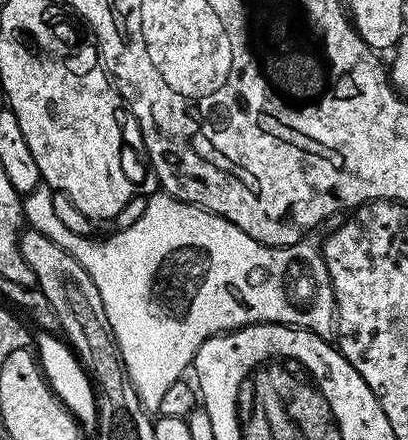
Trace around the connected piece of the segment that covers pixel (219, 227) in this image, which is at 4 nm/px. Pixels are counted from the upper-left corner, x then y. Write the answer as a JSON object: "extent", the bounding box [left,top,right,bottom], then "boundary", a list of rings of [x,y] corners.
{"extent":[22,185,335,413],"boundary":[[[40,185],[22,196],[23,218],[26,226],[37,233],[45,233],[45,237],[49,237],[49,241],[57,241],[57,245],[61,245],[61,249],[65,249],[70,253],[85,269],[85,273],[89,273],[89,277],[93,277],[93,285],[97,285],[97,293],[101,293],[101,305],[105,309],[105,317],[109,317],[111,331],[115,334],[115,340],[121,349],[121,357],[125,361],[125,369],[127,370],[129,381],[141,401],[143,410],[148,413],[158,412],[161,405],[161,397],[165,397],[166,391],[169,390],[169,385],[180,382],[186,376],[183,375],[186,371],[188,374],[189,368],[194,364],[197,349],[201,349],[201,345],[205,345],[205,341],[209,337],[225,335],[228,331],[235,331],[239,327],[248,327],[254,323],[286,323],[292,327],[302,327],[304,331],[311,331],[314,335],[322,335],[324,337],[330,336],[334,332],[335,294],[333,293],[333,285],[327,272],[327,266],[323,260],[323,252],[318,242],[307,243],[308,241],[300,241],[288,247],[267,247],[261,241],[249,237],[249,233],[237,229],[237,225],[233,225],[225,217],[215,215],[212,211],[208,211],[207,208],[200,207],[198,203],[186,203],[180,199],[174,199],[172,195],[156,193],[144,202],[147,204],[144,205],[143,212],[124,231],[119,231],[116,235],[111,235],[108,239],[101,240],[100,243],[94,243],[91,237],[73,233],[68,226],[64,226],[63,222],[60,222],[60,218],[56,216],[56,211],[53,210],[53,197],[51,194],[50,187]]]}

